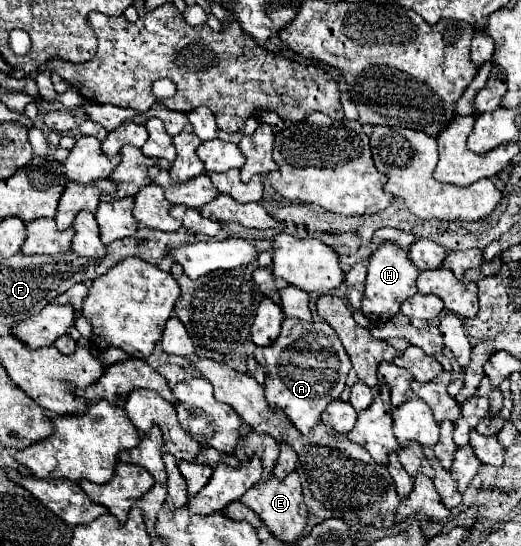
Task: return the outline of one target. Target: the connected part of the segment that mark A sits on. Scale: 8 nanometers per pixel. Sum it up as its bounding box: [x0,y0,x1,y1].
[254,318,352,434]

